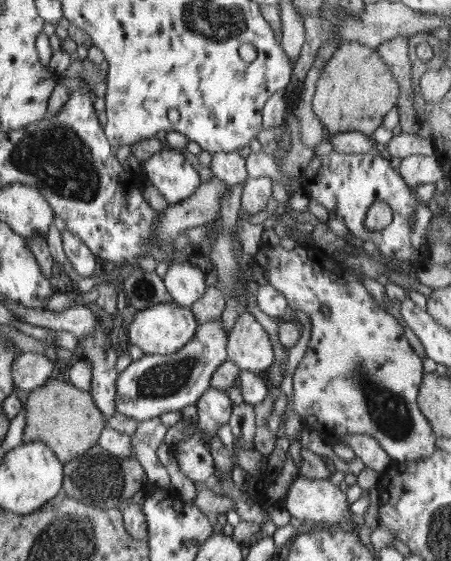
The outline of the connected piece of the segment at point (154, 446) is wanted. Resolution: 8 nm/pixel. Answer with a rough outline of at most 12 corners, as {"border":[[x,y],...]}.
{"border":[[158,417],[137,422],[134,457],[149,487],[166,489],[170,474],[157,451],[168,427]]}

